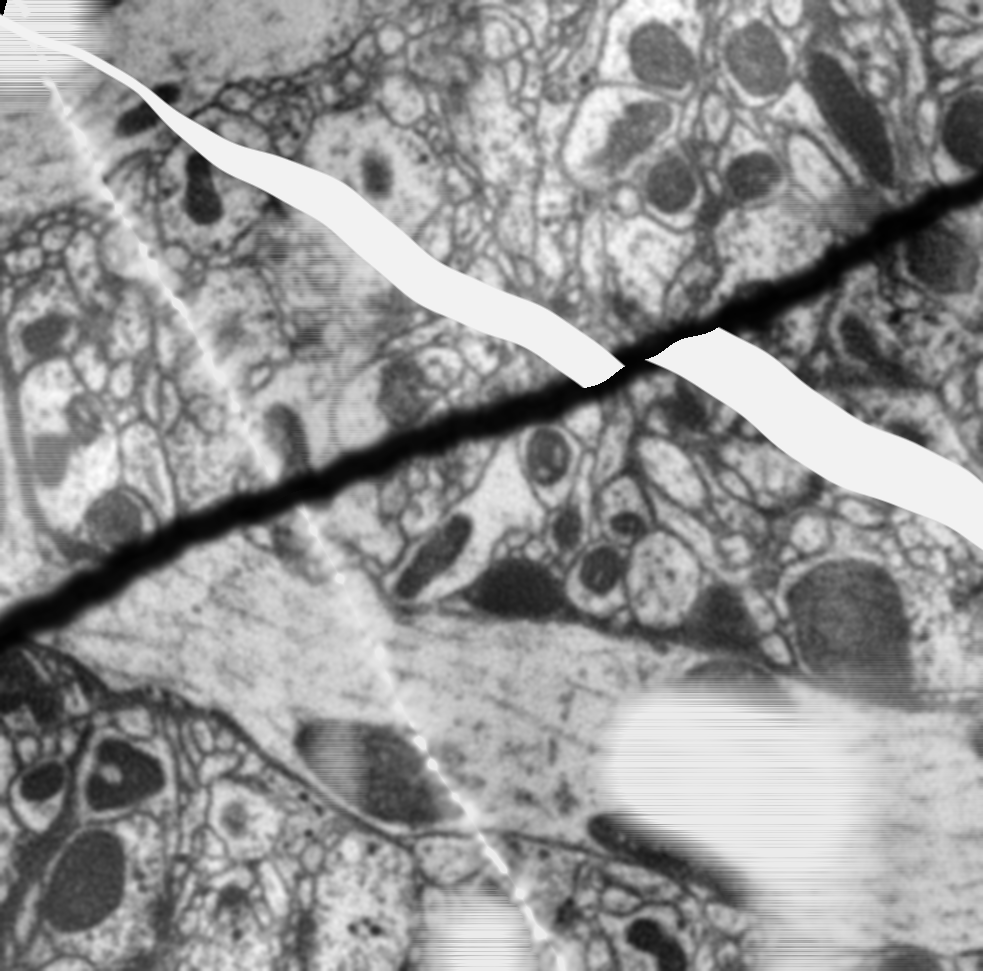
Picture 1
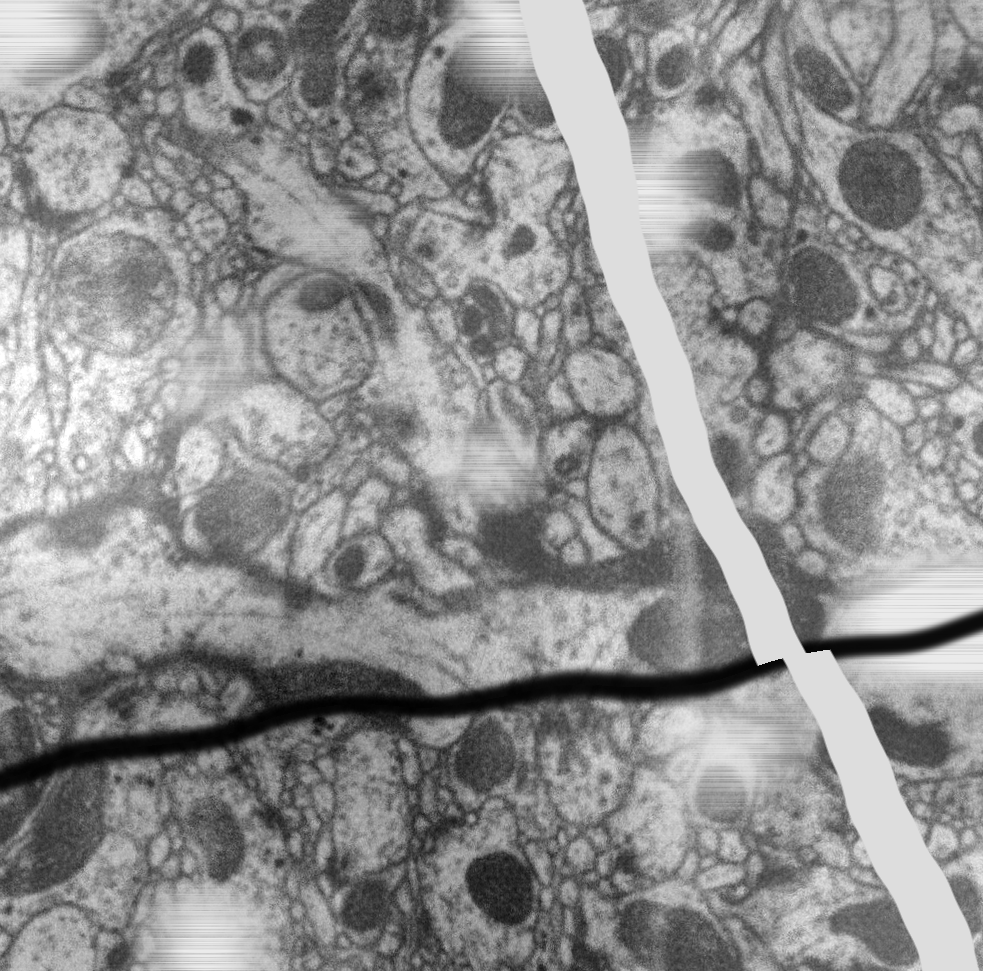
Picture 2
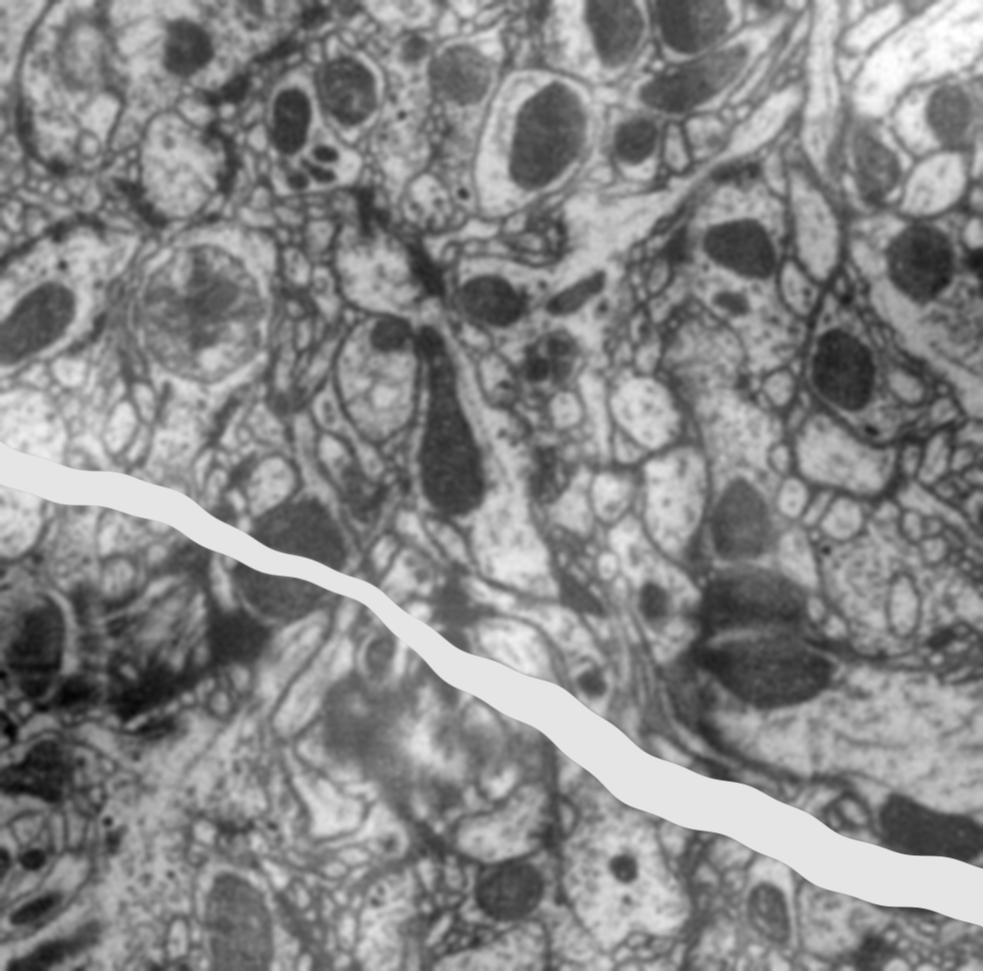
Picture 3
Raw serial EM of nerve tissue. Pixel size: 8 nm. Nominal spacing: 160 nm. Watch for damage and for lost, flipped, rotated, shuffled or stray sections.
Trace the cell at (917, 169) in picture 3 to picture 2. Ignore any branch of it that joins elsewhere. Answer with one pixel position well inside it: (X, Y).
(909, 58)

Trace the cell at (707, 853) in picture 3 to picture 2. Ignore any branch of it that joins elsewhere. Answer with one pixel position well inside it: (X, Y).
(664, 728)

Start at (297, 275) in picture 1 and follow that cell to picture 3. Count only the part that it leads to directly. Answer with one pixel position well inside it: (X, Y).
(297, 268)

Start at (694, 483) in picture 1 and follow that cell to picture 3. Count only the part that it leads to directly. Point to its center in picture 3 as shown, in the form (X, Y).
(642, 406)

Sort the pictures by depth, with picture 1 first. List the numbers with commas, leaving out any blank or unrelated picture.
1, 2, 3

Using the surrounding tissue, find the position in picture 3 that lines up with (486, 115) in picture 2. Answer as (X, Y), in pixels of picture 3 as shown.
(566, 163)

